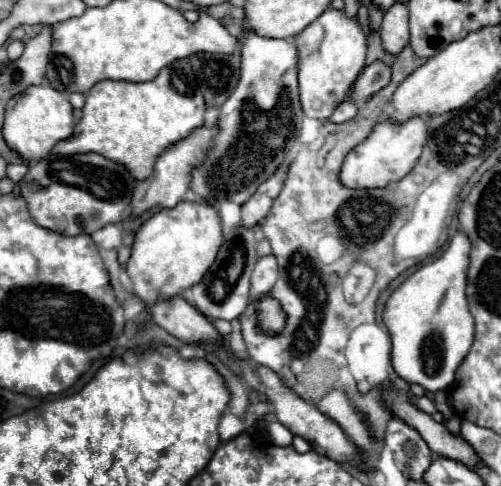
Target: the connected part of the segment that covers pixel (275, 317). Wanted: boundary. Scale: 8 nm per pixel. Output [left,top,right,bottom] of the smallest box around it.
[258,296,284,332]

